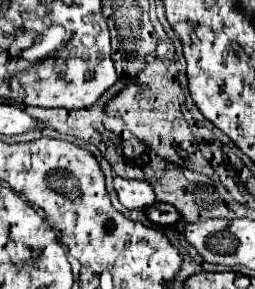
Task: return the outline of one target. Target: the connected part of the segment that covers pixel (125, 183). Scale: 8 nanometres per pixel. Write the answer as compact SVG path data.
M115 178L115 192L119 196L119 202L129 210L145 210L157 202L153 188L143 180L127 180L127 178Z

